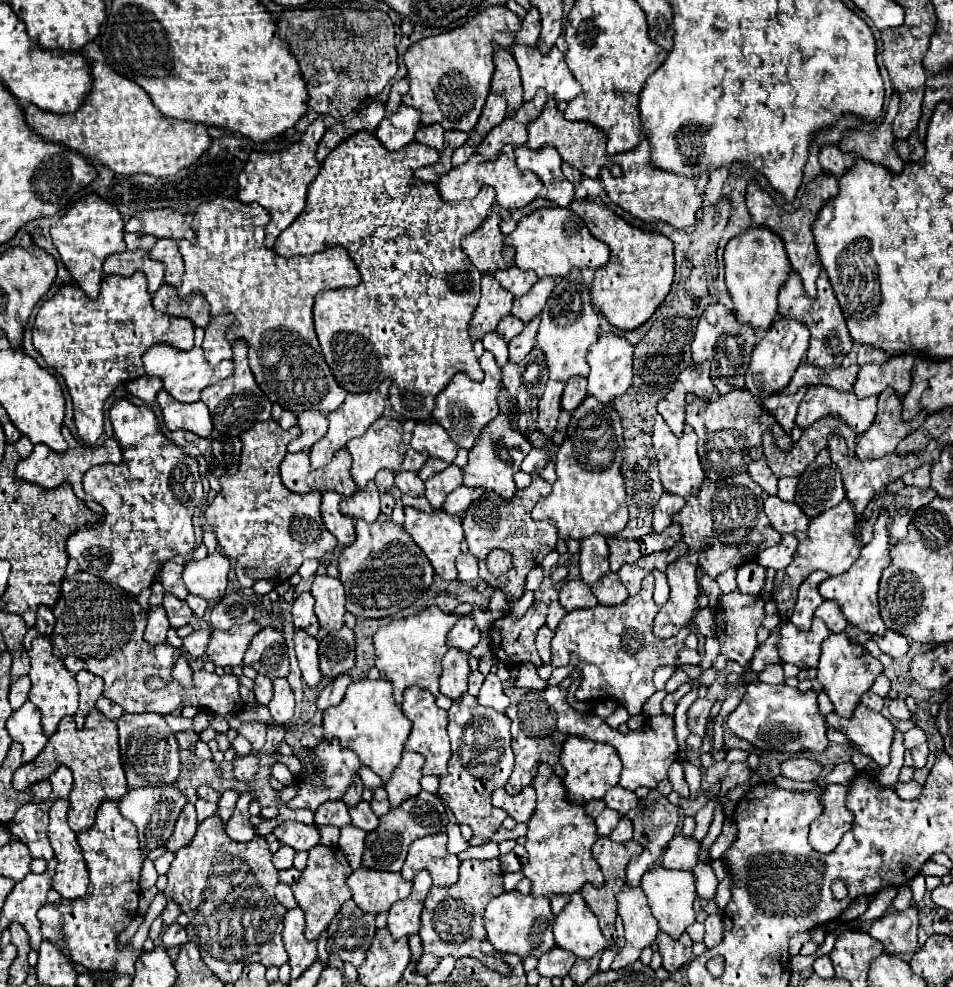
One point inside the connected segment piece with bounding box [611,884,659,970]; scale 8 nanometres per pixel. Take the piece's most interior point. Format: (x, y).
(641, 928)

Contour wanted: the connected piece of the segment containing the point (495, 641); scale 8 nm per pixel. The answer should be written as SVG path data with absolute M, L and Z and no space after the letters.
M533 602L533 606L521 616L513 618L505 614L497 618L491 626L491 650L509 668L531 660L541 666L541 658L535 650L535 634L545 624L547 606L543 602Z

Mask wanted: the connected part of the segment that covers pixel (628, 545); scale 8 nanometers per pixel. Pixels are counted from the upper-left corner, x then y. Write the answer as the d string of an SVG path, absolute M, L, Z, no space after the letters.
M607 538L611 556L609 556L609 564L611 564L611 572L619 572L619 568L625 562L637 562L641 558L641 550L639 544L635 540L621 540L621 538Z

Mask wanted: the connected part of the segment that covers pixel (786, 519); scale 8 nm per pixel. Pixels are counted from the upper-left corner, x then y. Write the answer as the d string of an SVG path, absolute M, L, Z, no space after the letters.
M763 492L763 502L765 502L765 514L769 516L773 528L781 530L783 534L787 532L805 532L809 518L801 512L801 508L795 502L785 502L779 496L771 496Z

